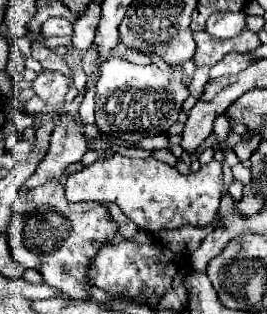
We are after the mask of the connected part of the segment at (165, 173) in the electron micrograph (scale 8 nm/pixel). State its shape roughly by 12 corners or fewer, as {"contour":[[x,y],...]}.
{"contour":[[112,154],[68,176],[142,230],[212,224],[222,164],[180,174]]}

